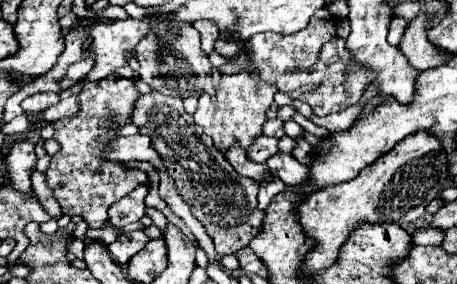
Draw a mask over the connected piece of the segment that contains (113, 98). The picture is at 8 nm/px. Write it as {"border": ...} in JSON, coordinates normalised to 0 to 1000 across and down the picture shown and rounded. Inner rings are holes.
{"border":[[[239,264],[234,278],[225,278],[217,292],[190,292],[177,313],[177,327],[173,327],[177,391],[168,391],[164,405],[138,412],[138,419],[129,419],[129,426],[116,433],[116,447],[120,447],[116,489],[129,504],[133,525],[112,553],[112,581],[98,602],[103,644],[116,665],[120,701],[138,729],[138,750],[147,750],[155,764],[160,757],[177,757],[195,785],[195,799],[204,799],[204,806],[217,806],[217,799],[234,792],[239,785],[239,750],[234,750],[239,729],[256,701],[265,701],[282,673],[291,673],[300,651],[313,651],[317,630],[322,630],[317,602],[309,602],[309,595],[282,595],[282,588],[274,588],[269,567],[243,567],[243,560],[225,553],[225,532],[256,482],[260,447],[287,426],[291,363],[300,363],[300,335],[304,335],[304,320],[300,320],[291,278],[274,278],[274,271],[260,271],[260,264]]]}

